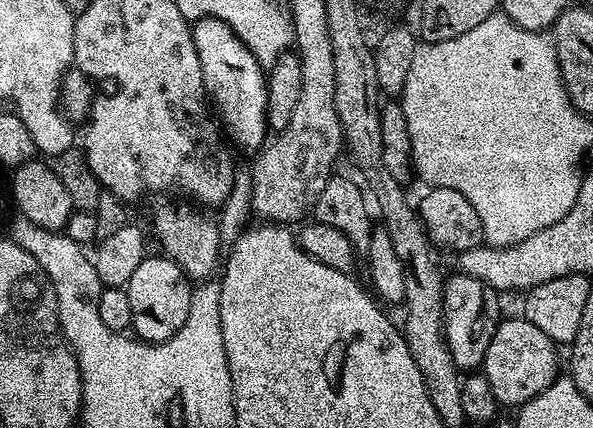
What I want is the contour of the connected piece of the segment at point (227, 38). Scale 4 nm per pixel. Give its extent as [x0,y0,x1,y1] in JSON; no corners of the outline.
[192,17,268,153]

